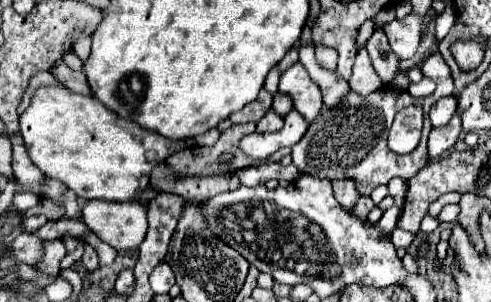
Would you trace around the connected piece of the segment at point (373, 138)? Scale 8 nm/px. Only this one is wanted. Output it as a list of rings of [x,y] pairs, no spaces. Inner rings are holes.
[[[433,54],[423,64],[423,76],[431,78],[437,84],[437,90],[425,98],[413,98],[425,110],[425,124],[423,124],[423,138],[419,146],[411,154],[395,154],[387,148],[387,132],[393,124],[395,114],[411,104],[411,94],[397,86],[383,86],[383,90],[375,90],[369,96],[359,96],[357,92],[345,94],[341,102],[333,108],[325,108],[311,124],[305,136],[293,146],[293,164],[299,168],[301,174],[311,174],[315,178],[329,178],[333,180],[355,180],[357,190],[361,196],[369,196],[379,184],[387,184],[391,178],[407,180],[419,168],[429,162],[427,154],[427,136],[431,132],[429,110],[441,96],[451,96],[453,92],[453,78],[449,66],[441,58],[441,54]]]

